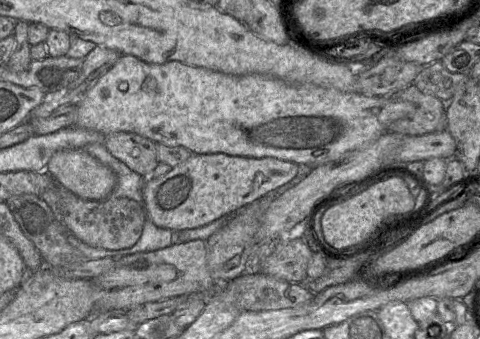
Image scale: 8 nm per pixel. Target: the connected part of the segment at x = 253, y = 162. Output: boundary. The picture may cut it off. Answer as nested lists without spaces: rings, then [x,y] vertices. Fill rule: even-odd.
[[[224,153],[192,154],[165,175],[146,178],[143,187],[146,217],[156,226],[172,231],[198,228],[283,186],[298,171],[297,163],[273,157],[253,158]]]

